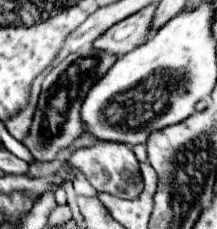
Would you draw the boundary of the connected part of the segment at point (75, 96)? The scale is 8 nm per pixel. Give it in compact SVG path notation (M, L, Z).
M80 49L68 55L60 65L56 65L42 83L40 101L34 113L34 123L30 129L28 139L22 143L28 147L36 163L50 163L56 159L60 149L70 147L82 135L82 119L80 119L80 105L90 91L90 87L106 75L110 65L116 61L114 55L96 51L96 49Z

